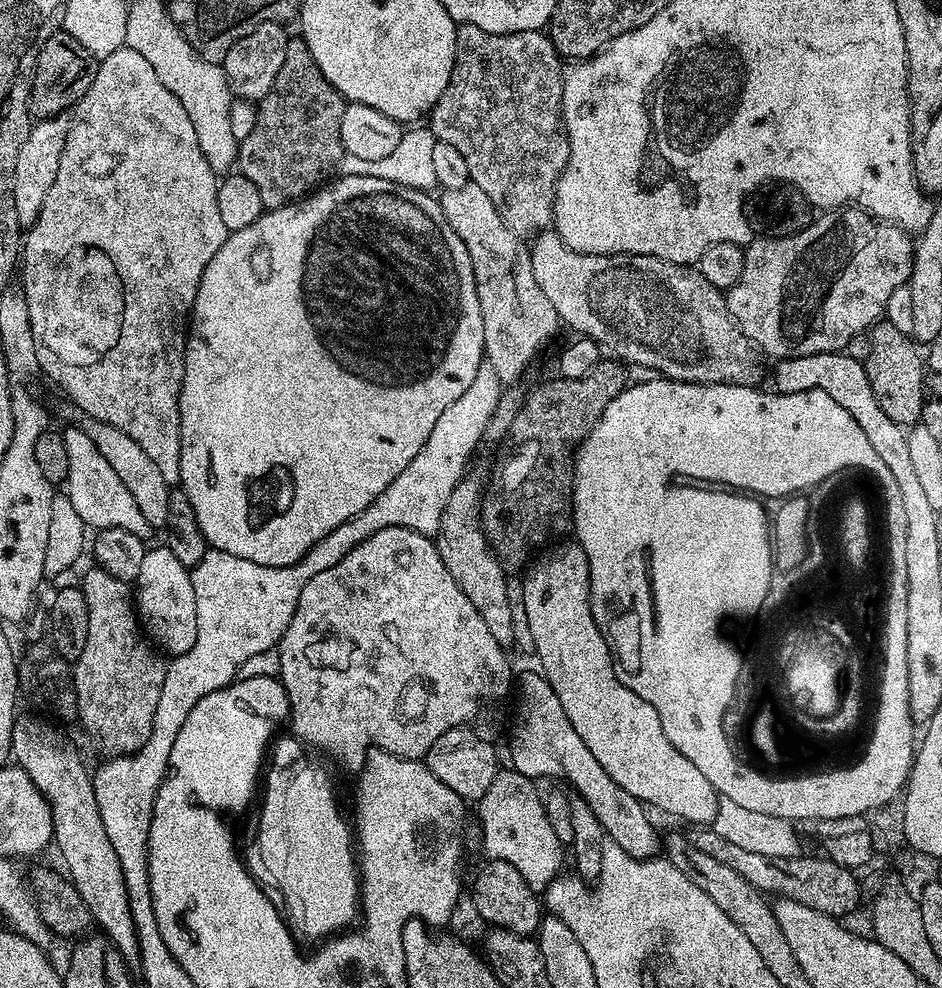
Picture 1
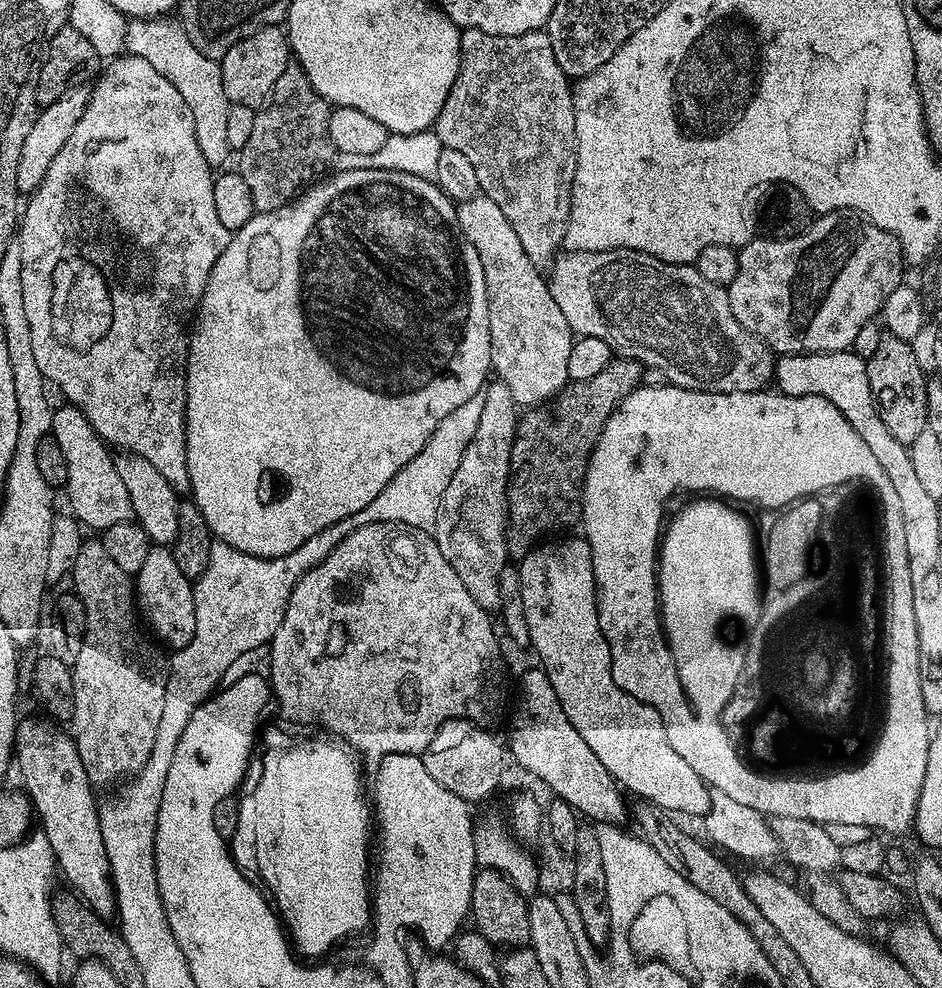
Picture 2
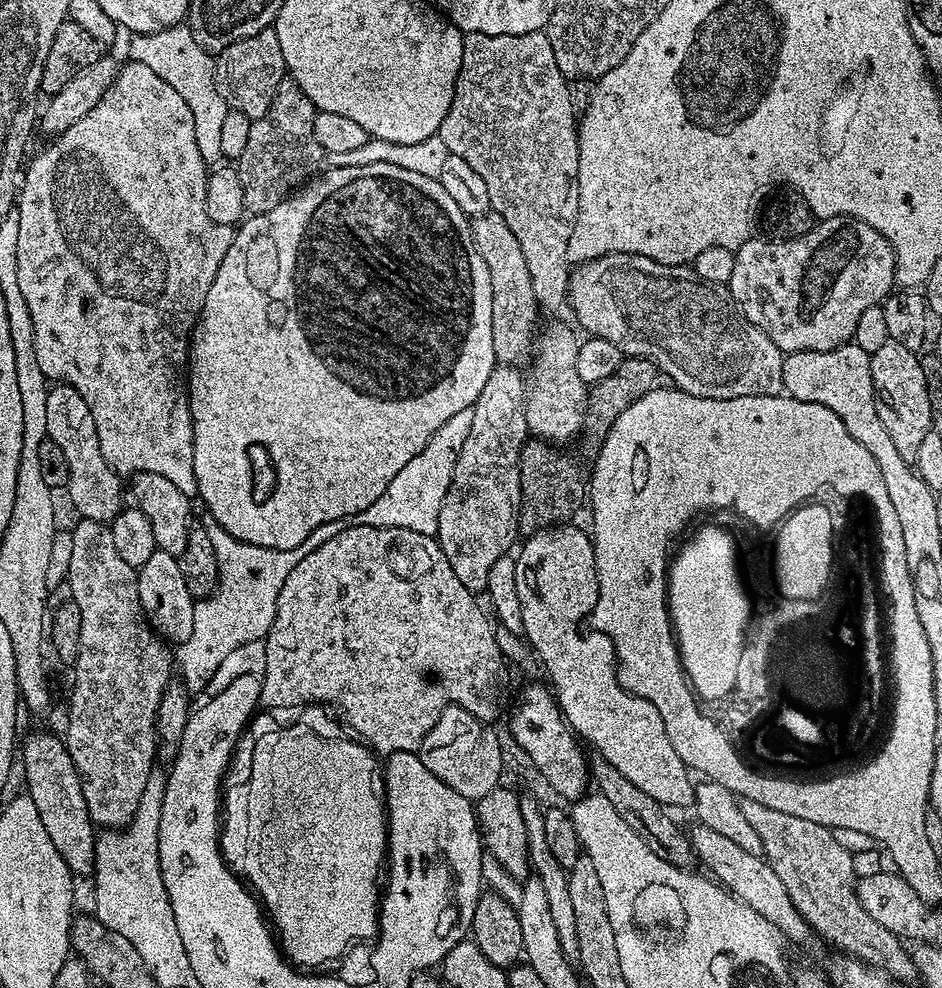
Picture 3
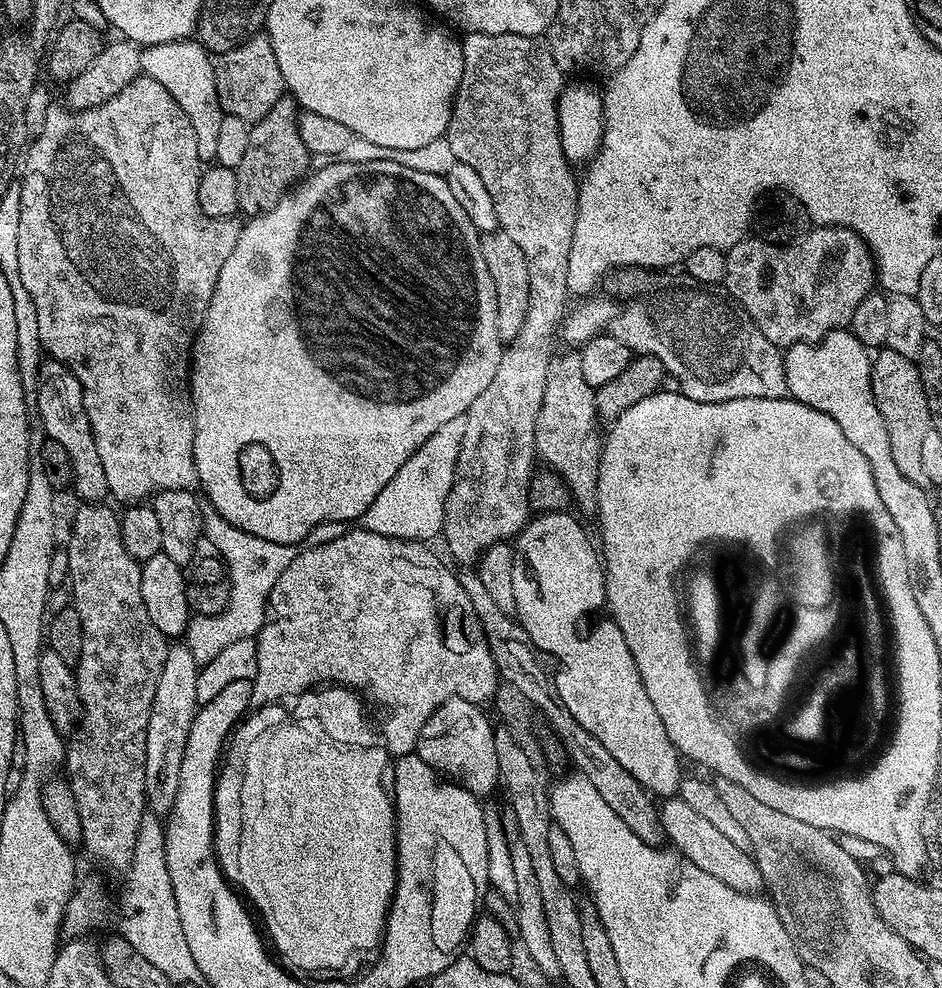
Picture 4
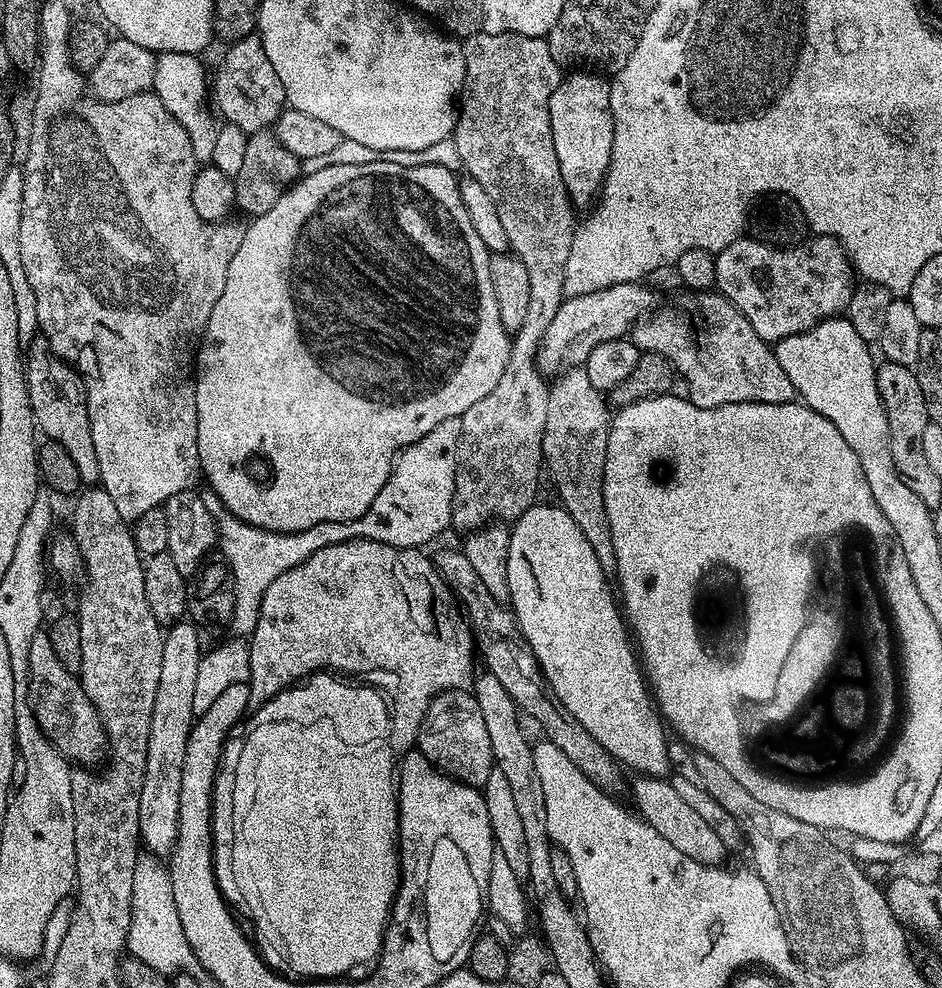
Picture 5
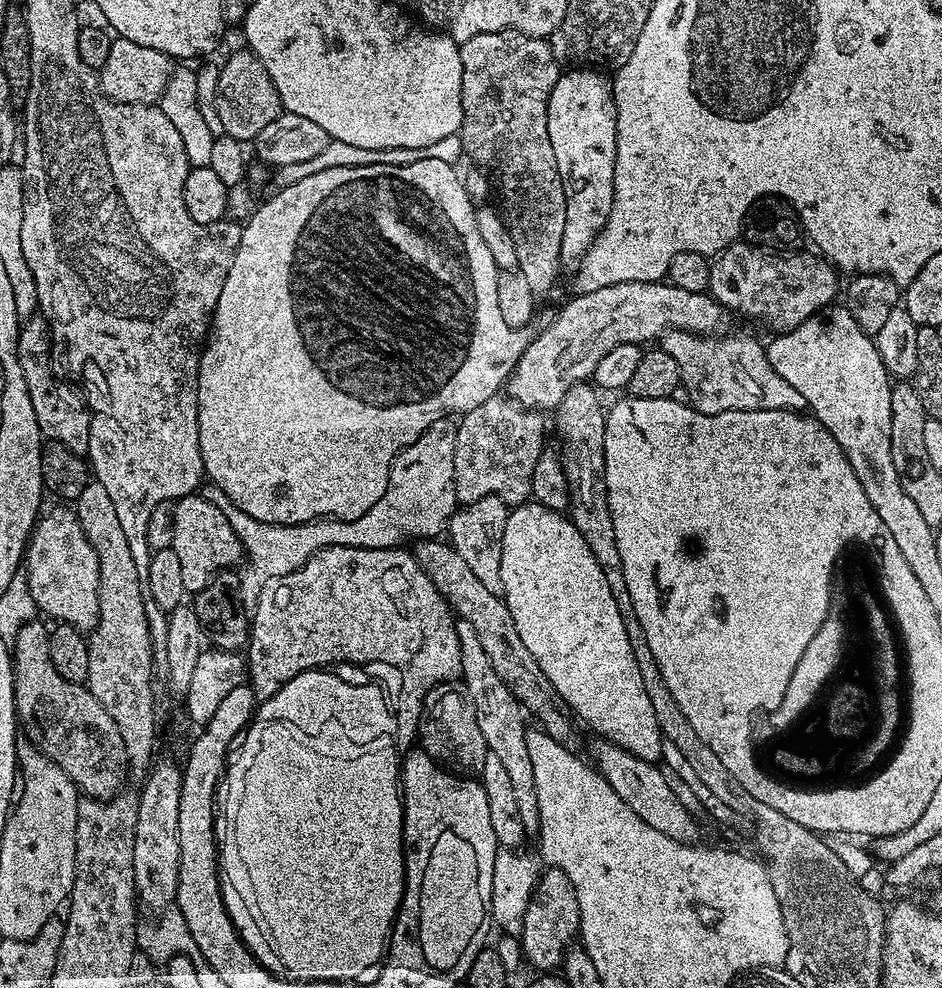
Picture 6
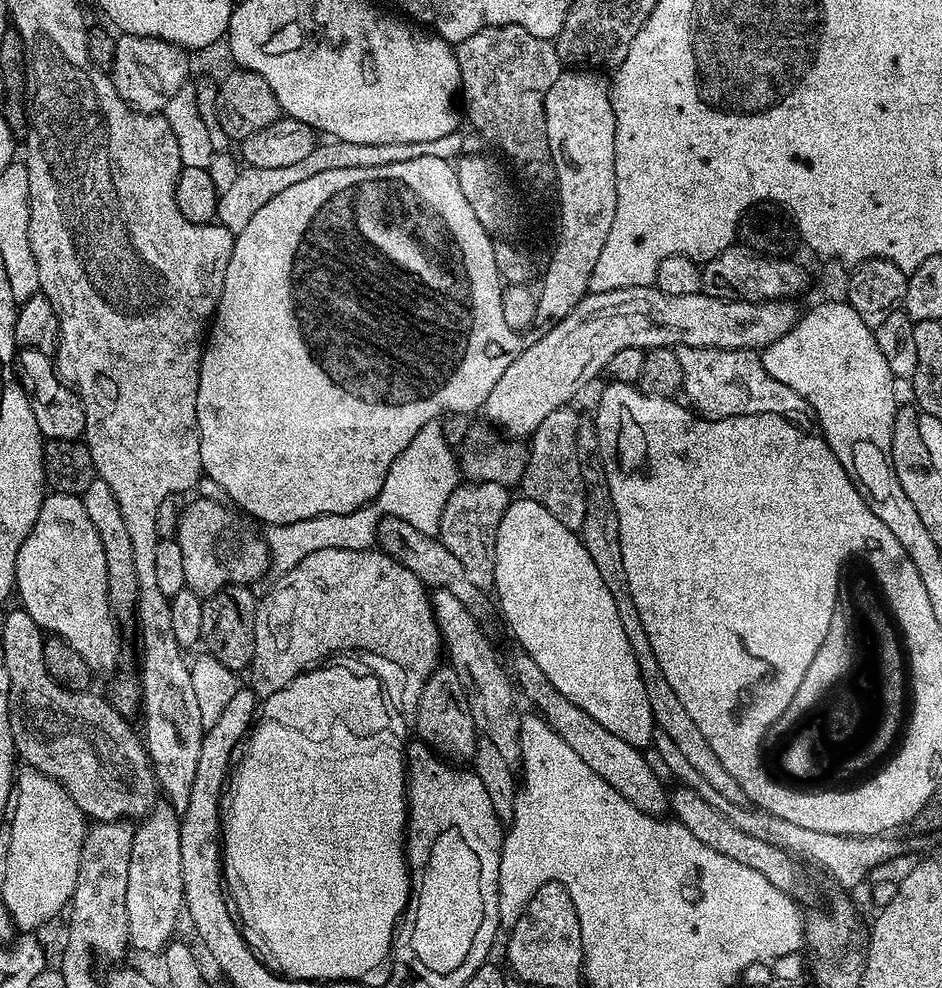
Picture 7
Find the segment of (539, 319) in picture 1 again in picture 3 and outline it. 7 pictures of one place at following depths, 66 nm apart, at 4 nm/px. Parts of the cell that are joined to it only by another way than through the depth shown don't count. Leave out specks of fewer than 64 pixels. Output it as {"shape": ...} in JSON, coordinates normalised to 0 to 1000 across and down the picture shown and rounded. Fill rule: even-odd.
{"shape":[[[524,214],[504,220],[500,224],[501,240],[507,249],[507,257],[512,257],[512,265],[516,265],[516,273],[520,273],[520,289],[522,290],[522,333],[524,334],[524,358],[531,366],[552,366],[565,348],[565,335],[569,332],[569,316],[571,309],[567,298],[567,288],[563,285],[563,273],[558,270],[558,260],[554,258],[554,249],[550,249],[550,241],[541,234],[541,229]],[[590,328],[577,340],[577,345],[569,352],[569,361],[565,364],[565,381],[559,382],[556,410],[558,411],[558,427],[561,436],[566,442],[590,451],[599,451],[602,445],[617,440],[624,420],[625,390],[618,387],[614,380],[614,354],[616,344],[599,328]]]}

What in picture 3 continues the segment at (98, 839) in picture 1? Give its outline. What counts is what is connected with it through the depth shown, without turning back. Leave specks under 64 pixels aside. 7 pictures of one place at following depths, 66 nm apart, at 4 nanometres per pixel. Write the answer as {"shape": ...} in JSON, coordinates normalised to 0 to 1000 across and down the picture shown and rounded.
{"shape":[[[34,741],[27,749],[24,746],[23,761],[24,757],[25,789],[30,793],[28,804],[36,808],[36,816],[40,816],[40,824],[45,824],[45,836],[49,836],[49,844],[53,844],[62,864],[66,864],[70,877],[76,884],[82,888],[97,888],[102,873],[104,842],[91,820],[83,779],[74,767],[71,755],[63,744]]]}

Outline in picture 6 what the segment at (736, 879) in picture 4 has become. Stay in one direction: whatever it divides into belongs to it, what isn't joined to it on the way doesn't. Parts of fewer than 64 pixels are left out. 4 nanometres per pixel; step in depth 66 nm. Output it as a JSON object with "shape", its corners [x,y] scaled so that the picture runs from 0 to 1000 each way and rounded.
{"shape":[[[633,747],[630,750],[627,772],[643,787],[643,791],[648,791],[648,800],[652,800],[652,804],[656,804],[656,808],[660,808],[660,812],[665,812],[665,816],[669,816],[669,820],[673,820],[673,824],[686,832],[686,836],[694,836],[694,840],[717,850],[735,852],[740,849],[740,827],[729,822],[720,812],[719,805],[710,799],[693,770],[677,767],[646,749]]]}

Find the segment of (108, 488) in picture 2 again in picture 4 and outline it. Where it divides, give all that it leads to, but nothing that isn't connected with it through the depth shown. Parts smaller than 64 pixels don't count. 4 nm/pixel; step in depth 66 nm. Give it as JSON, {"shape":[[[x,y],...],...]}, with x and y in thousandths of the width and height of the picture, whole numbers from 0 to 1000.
{"shape":[[[51,362],[44,367],[36,413],[42,416],[42,425],[47,428],[46,440],[57,447],[66,447],[66,451],[70,451],[70,460],[74,460],[75,497],[81,497],[89,508],[109,507],[116,501],[116,496],[113,480],[108,476],[108,463],[104,460],[104,451],[100,451],[100,439],[89,410],[89,396],[83,383],[66,366]]]}

